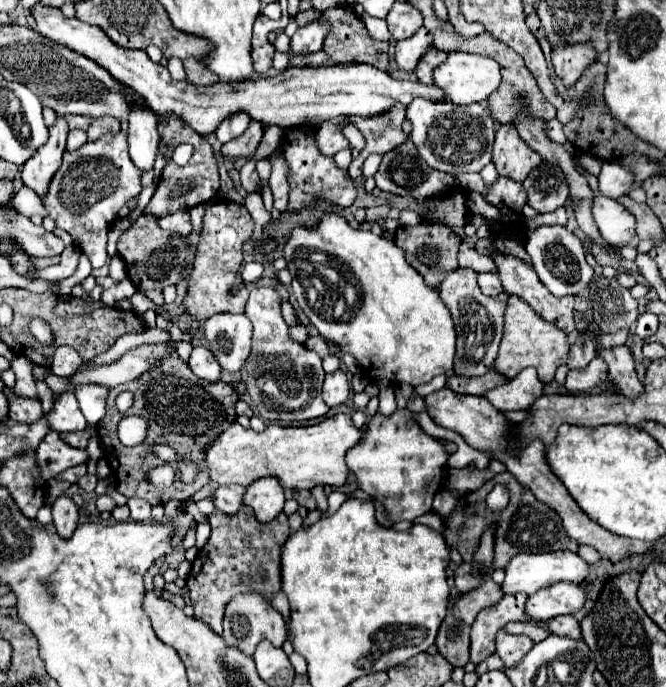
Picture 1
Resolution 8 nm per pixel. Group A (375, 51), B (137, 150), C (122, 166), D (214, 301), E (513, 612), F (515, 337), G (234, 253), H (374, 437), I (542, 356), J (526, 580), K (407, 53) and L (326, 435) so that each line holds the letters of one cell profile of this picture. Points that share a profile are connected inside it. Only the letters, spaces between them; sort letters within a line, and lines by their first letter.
A
B
C
D G
E
F I
H
J
K
L

